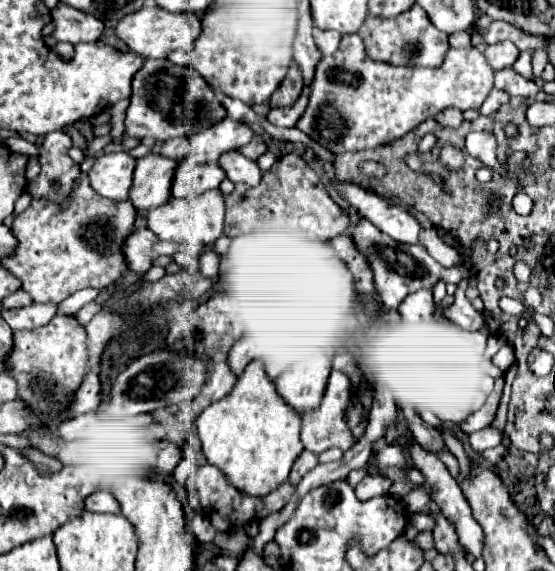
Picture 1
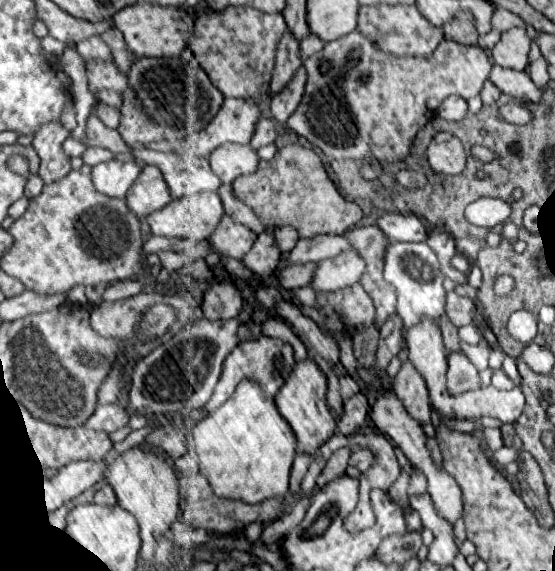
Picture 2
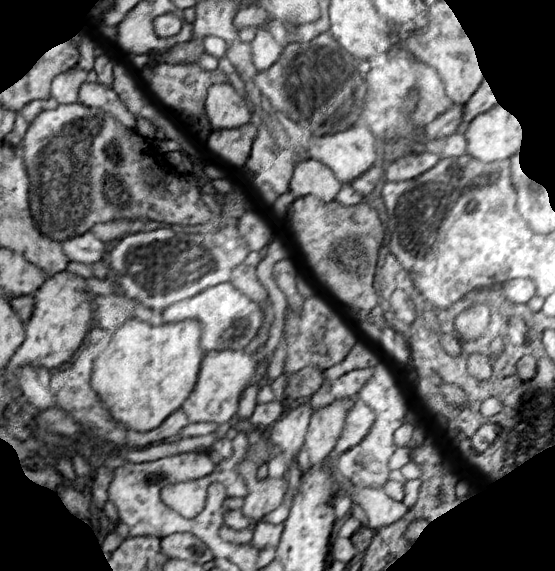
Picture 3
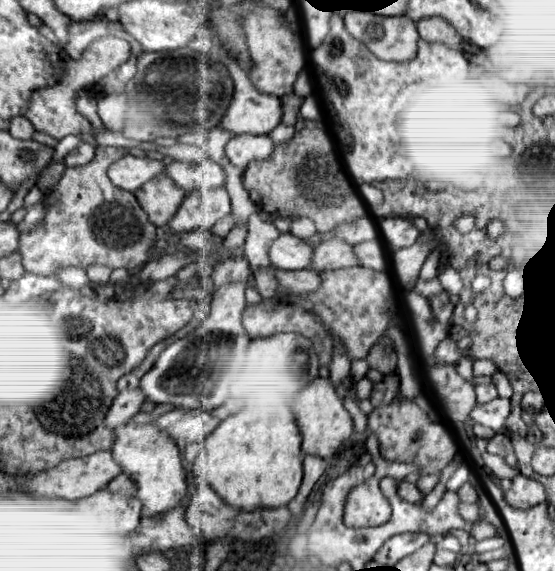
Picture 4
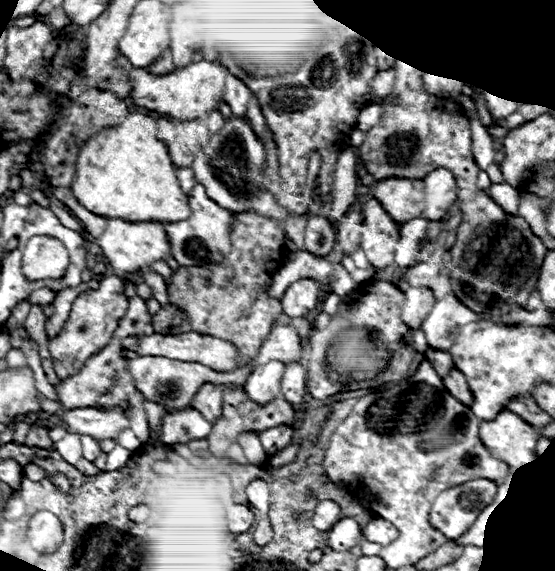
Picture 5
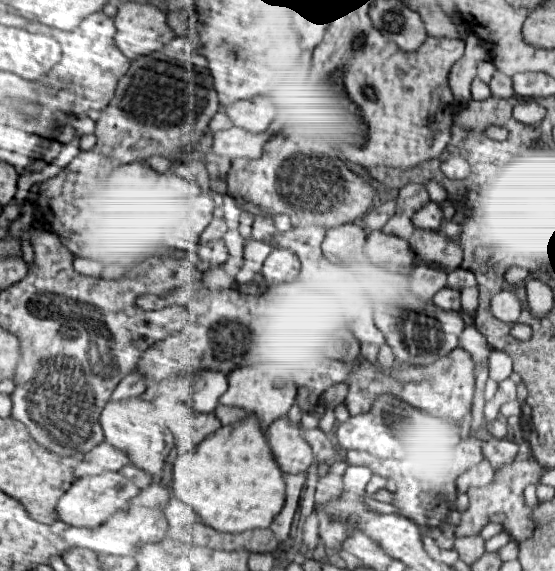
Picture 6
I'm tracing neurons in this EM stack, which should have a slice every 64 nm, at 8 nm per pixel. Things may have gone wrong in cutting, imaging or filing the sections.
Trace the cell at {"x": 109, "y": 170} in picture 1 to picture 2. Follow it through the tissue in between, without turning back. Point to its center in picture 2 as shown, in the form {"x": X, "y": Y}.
{"x": 113, "y": 179}

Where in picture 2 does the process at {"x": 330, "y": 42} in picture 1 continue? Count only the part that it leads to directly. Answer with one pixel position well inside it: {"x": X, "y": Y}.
{"x": 311, "y": 45}

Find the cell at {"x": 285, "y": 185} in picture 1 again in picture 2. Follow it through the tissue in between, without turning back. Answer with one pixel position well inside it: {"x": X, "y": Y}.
{"x": 294, "y": 189}

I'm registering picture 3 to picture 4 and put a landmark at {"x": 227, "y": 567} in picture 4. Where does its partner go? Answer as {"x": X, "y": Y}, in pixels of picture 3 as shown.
{"x": 43, "y": 442}

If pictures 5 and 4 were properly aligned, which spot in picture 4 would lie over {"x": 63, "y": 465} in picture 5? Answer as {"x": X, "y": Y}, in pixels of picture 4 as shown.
{"x": 514, "y": 413}

